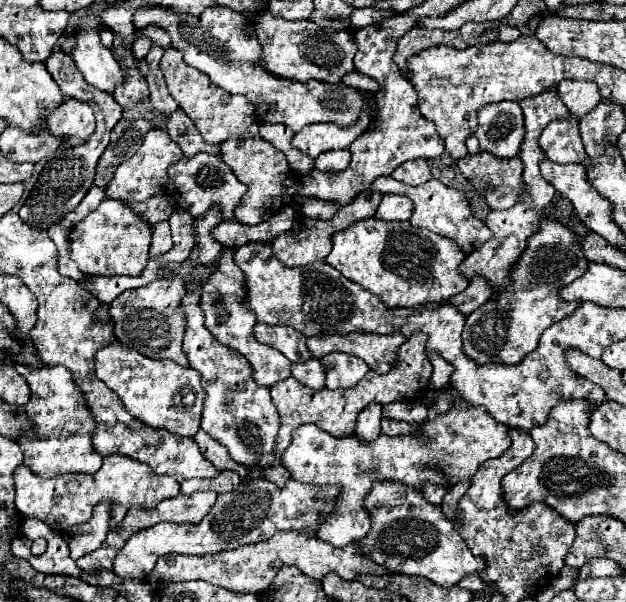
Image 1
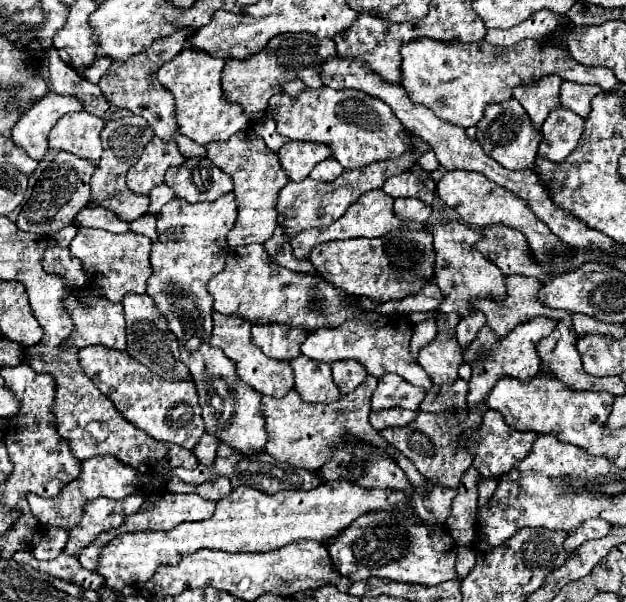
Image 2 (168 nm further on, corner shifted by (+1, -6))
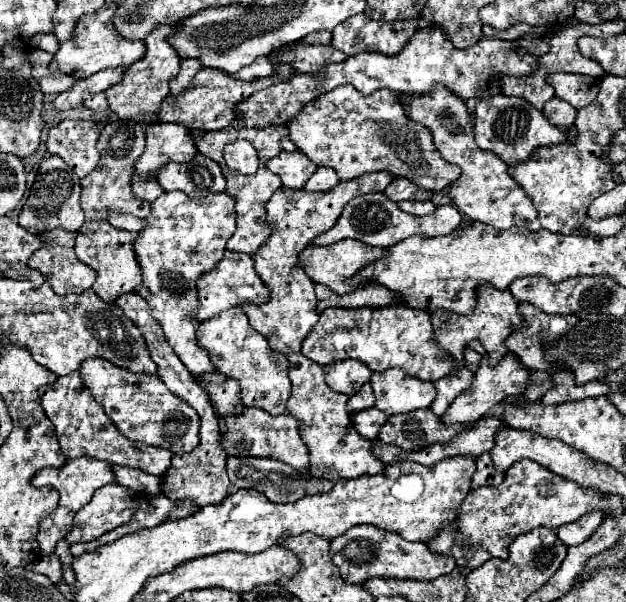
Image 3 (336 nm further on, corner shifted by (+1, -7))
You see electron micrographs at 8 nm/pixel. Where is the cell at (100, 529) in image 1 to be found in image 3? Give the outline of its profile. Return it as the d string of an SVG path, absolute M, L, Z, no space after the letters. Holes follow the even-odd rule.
M108 483L100 487L92 501L74 515L74 527L66 535L66 541L78 543L98 539L120 523L128 523L138 505L140 493L118 483Z

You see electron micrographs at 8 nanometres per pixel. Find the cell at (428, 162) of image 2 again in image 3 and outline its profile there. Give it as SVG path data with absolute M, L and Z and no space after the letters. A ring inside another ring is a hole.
M352 85L336 87L334 91L324 93L318 99L314 99L312 103L308 103L300 111L300 115L288 125L288 131L290 131L290 139L294 141L294 145L302 153L306 153L308 159L316 167L334 169L338 173L340 181L350 181L364 173L388 171L394 177L406 177L408 181L414 181L424 191L438 193L438 191L450 187L450 183L454 183L460 177L460 167L442 159L440 151L436 151L436 147L432 143L432 133L428 131L428 127L408 119L398 95L390 89L378 89L372 95L362 95Z

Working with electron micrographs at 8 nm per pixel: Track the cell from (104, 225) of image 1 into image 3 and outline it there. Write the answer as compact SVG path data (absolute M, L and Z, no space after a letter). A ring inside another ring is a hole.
M106 219L86 221L84 227L80 227L80 231L76 231L76 247L74 247L76 257L98 273L92 289L106 303L112 303L118 295L134 291L134 287L140 285L142 275L140 275L140 267L136 263L136 257L132 253L134 241L136 241L136 233L116 229Z

